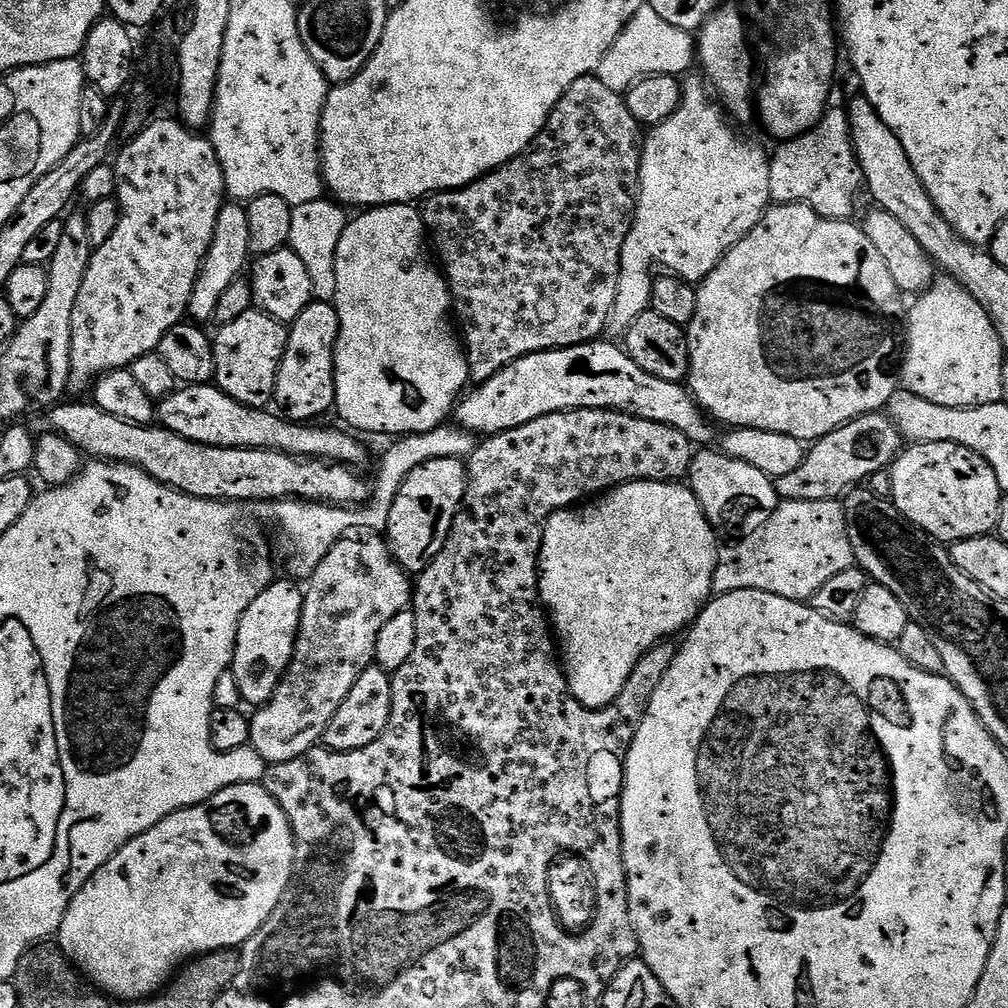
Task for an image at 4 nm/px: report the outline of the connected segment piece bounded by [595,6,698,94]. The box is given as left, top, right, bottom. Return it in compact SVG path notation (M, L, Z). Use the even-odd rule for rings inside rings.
M645 6L636 11L634 18L625 22L618 38L610 46L610 50L606 50L602 62L596 67L595 75L615 92L624 94L647 76L666 74L683 77L693 71L697 60L698 44L693 33L678 30L678 26L672 26L657 11Z

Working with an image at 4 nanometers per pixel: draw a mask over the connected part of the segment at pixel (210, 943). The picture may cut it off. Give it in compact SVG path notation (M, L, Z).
M263 783L235 784L214 794L206 802L183 808L162 818L162 822L158 822L158 826L154 826L150 830L146 830L146 834L138 834L138 838L126 842L126 846L122 846L122 850L118 850L118 854L114 854L114 858L110 858L110 862L106 862L106 866L97 870L90 878L90 882L86 882L86 886L82 886L82 890L78 890L78 894L74 894L60 923L59 946L67 954L77 972L83 974L87 979L89 976L93 980L91 983L103 995L125 1002L147 1000L154 992L152 980L171 981L181 971L182 966L203 956L206 952L217 952L223 948L239 949L243 946L280 905L280 900L292 883L292 868L295 864L296 843L292 837L292 827L286 814L278 806L278 802L274 802L272 795L264 789Z

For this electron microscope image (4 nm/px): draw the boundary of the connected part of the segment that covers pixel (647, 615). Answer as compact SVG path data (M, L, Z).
M635 480L629 484L620 484L617 488L611 488L609 492L581 503L571 514L551 516L544 524L543 529L544 541L540 547L540 603L544 606L550 627L558 641L558 652L562 657L564 677L568 679L570 690L576 700L582 702L582 706L593 710L611 708L623 697L624 687L628 685L628 681L636 676L636 667L640 659L655 644L667 641L672 638L675 632L681 631L680 633L683 633L691 628L705 604L712 599L714 595L712 591L714 570L718 566L722 547L721 541L716 541L717 529L713 528L706 518L706 514L691 487L680 482L667 480Z

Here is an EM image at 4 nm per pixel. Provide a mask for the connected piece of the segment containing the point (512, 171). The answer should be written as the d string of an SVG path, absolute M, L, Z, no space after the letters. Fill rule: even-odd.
M570 86L570 90L566 90L566 94L562 94L562 98L554 106L543 130L536 135L525 152L518 153L513 160L489 172L487 176L481 176L473 184L467 184L464 188L453 188L450 192L434 192L423 201L424 226L434 245L435 255L442 265L448 288L452 291L454 316L458 321L468 358L468 375L473 381L489 380L507 364L513 364L523 356L535 352L549 352L555 348L589 344L591 340L605 335L604 332L612 319L614 302L618 298L622 246L626 242L626 234L630 234L632 229L632 215L636 212L639 190L640 170L598 170L598 142L592 142L592 126L576 126L576 88Z

